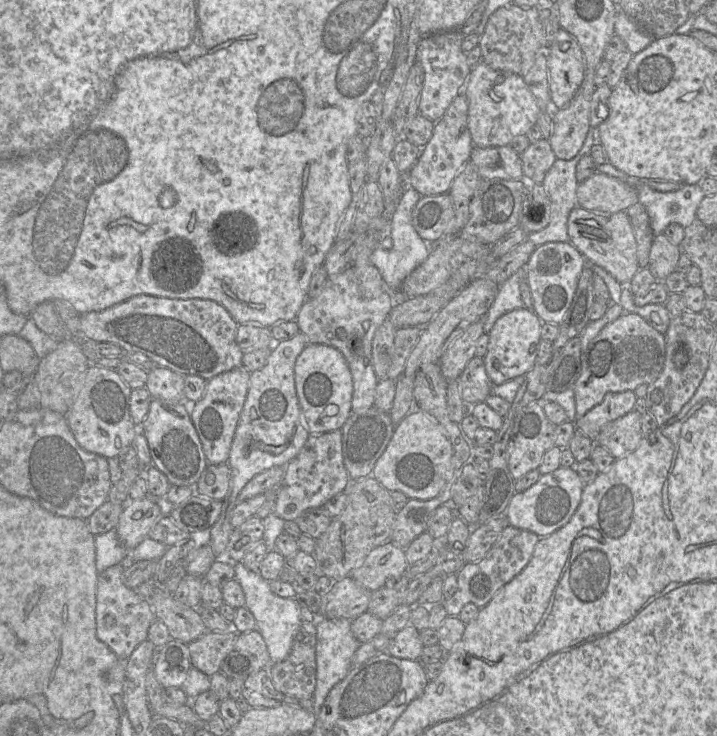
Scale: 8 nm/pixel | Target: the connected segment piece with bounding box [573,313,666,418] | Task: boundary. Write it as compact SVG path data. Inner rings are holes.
M636 313L605 325L582 353L580 376L573 387L577 418L600 404L607 393L634 391L639 385L654 381L663 369L665 351L665 335Z

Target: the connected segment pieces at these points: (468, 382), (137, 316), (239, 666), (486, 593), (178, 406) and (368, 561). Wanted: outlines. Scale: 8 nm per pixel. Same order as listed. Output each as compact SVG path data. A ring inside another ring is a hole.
M476 356L468 362L458 383L463 401L475 404L486 401L494 386L487 375L483 358Z
M139 294L130 297L120 303L117 303L111 307L100 311L91 311L81 313L80 326L85 336L96 341L96 342L113 342L118 344L125 352L140 352L149 357L157 366L167 367L181 375L197 375L206 380L209 380L223 372L229 371L233 368L242 365L242 358L244 352L239 347L236 341L236 333L238 323L230 315L230 313L221 304L201 298L189 298L189 299L177 299L177 298L166 298L159 296L152 296L149 294Z
M258 630L238 634L231 651L224 658L220 671L229 679L246 680L261 669L268 669L271 658Z
M507 526L481 560L465 563L456 574L456 592L442 601L448 616L458 616L468 603L473 603L479 608L486 606L503 586L526 567L539 540L540 537L531 531Z
M152 398L148 414L139 428L148 440L152 465L166 475L170 484L195 487L208 461L191 415L182 401Z
M389 541L373 549L349 576L368 590L375 591L391 580L399 580L408 567L404 549Z

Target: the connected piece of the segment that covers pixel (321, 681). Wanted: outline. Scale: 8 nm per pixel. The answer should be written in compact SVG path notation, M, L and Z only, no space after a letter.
M314 613L312 623L316 626L316 688L313 695L313 713L317 713L329 692L341 682L353 667L353 656L360 643L351 631L351 621L346 618L327 619L320 613Z

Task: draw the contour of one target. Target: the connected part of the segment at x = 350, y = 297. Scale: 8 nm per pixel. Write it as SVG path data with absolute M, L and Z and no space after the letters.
M350 265L341 273L329 276L322 292L315 298L308 298L301 307L296 322L300 332L304 333L309 344L326 344L339 350L344 356L350 369L353 380L353 411L367 409L375 404L378 377L373 367L372 341L378 327L388 318L393 307L393 298L390 289L373 299L364 298L359 290L359 279Z

